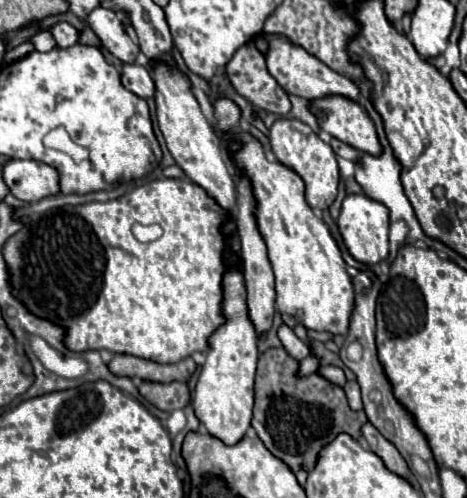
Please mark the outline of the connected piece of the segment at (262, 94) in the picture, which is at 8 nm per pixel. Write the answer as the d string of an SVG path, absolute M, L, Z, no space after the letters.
M253 43L243 45L225 67L229 81L235 91L245 97L251 105L285 117L291 111L291 101L287 91L269 75L265 67L265 57L257 51Z

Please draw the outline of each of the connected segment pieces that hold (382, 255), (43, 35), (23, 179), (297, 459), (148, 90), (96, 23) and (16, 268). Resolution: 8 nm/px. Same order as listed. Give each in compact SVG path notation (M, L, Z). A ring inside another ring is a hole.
M347 195L343 201L343 215L337 217L337 227L351 257L365 265L375 265L387 259L389 253L389 211L383 203L367 199L367 195Z
M43 29L43 31L37 31L29 37L29 41L35 45L37 51L51 51L51 47L55 47L55 39L51 35L49 29Z
M9 159L1 173L9 191L25 203L35 203L59 193L59 175L45 163Z
M283 347L279 349L267 349L259 355L257 365L257 377L255 377L255 407L253 407L253 419L251 425L257 433L257 437L265 443L265 447L279 459L283 459L293 473L297 473L301 467L311 471L315 467L315 459L319 451L323 449L323 443L329 443L339 433L349 433L351 437L359 439L361 425L367 421L365 411L353 411L347 405L345 391L339 385L329 383L319 373L311 373L309 377L299 377L299 361L293 359Z
M123 65L121 69L121 79L123 85L133 91L135 95L149 99L155 95L155 81L153 75L145 69L145 67L137 67L137 65Z
M97 7L91 11L91 15L87 15L87 25L99 35L105 51L119 57L123 63L135 63L139 47L123 31L121 15L117 15L113 9Z
M155 179L155 181L147 181L139 187L135 187L133 191L121 195L119 199L113 201L91 201L91 203L83 203L83 205L65 205L59 209L49 211L47 215L43 215L41 219L37 219L35 223L27 223L19 229L19 233L15 233L13 237L9 237L7 245L3 247L3 257L7 263L7 273L9 273L9 287L15 299L19 299L29 313L33 313L39 319L51 321L59 327L65 329L65 337L63 343L69 351L99 351L99 349L107 349L111 353L125 353L125 355L135 355L141 359L151 359L157 363L177 363L179 359L185 359L189 355L193 355L195 351L207 351L207 339L211 337L211 333L215 331L215 327L223 325L223 315L221 315L221 301L223 301L223 291L221 291L221 279L225 273L225 261L223 261L223 251L225 251L225 237L219 231L223 219L227 217L227 213L195 183L191 183L189 179ZM135 223L157 223L163 229L163 235L151 243L141 243L135 239L135 235L131 233L131 225Z

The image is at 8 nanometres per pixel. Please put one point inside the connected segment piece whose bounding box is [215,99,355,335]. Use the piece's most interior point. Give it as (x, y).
(313, 287)

